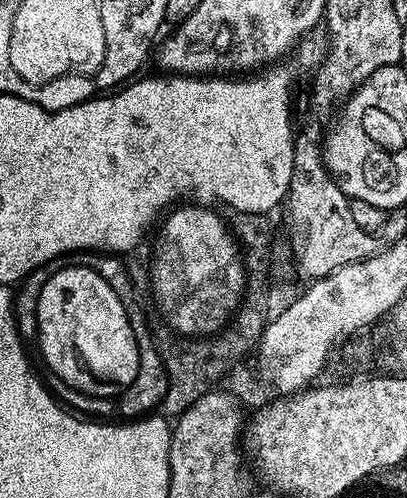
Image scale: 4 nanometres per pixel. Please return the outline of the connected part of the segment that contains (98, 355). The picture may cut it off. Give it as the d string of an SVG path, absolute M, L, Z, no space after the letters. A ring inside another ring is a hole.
M75 266L59 270L42 287L42 292L36 297L35 310L37 309L37 343L41 346L41 355L45 358L45 363L66 383L69 387L74 387L74 392L82 395L91 395L94 397L117 397L128 391L137 381L139 373L139 349L136 345L135 333L132 332L131 324L127 319L126 310L123 302L115 295L111 286L97 272L93 272L88 266Z

